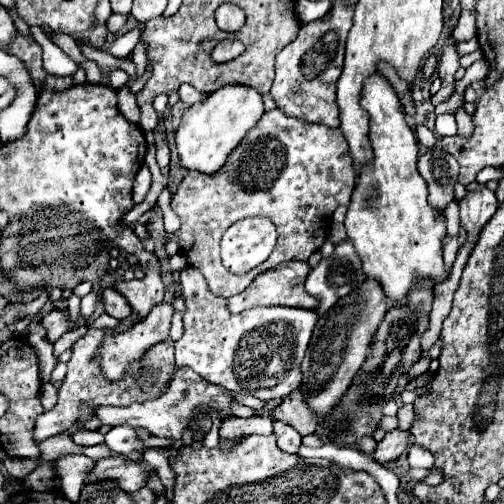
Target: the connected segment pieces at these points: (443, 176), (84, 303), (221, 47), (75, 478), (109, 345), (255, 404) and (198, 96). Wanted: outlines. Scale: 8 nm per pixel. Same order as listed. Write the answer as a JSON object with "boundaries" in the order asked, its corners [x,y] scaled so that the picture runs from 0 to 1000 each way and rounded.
{"boundaries":[[[[859,294],[831,310],[827,333],[831,345],[847,357],[851,405],[883,417],[883,409],[899,397],[899,369],[907,365],[911,349],[907,317],[891,302]]],[[[181,577],[161,593],[159,621],[165,623],[165,631],[169,631],[173,639],[181,635],[181,623],[185,623],[188,615],[192,593],[194,585],[187,577]]],[[[462,79],[462,83],[435,83],[419,111],[423,111],[427,123],[450,123],[462,111],[474,111],[474,103],[482,103],[482,99],[486,95],[478,95],[478,87],[470,79]]],[[[137,901],[137,905],[113,909],[109,933],[121,952],[121,964],[129,968],[129,984],[137,984],[137,992],[153,996],[161,964],[169,960],[169,940],[185,929],[185,921],[188,913],[181,913],[177,905]]],[[[312,603],[292,631],[284,631],[280,639],[272,639],[260,655],[252,659],[228,659],[220,651],[208,651],[208,667],[204,667],[204,679],[196,687],[196,730],[200,730],[200,742],[220,754],[220,758],[236,758],[252,746],[252,730],[264,722],[264,718],[276,718],[284,714],[284,706],[292,702],[292,694],[300,687],[308,687],[312,679],[323,679],[327,671],[335,671],[335,647],[339,647],[339,627],[343,627],[343,607],[339,603]]],[[[454,778],[454,782],[462,788],[464,794],[468,794],[472,800],[480,800],[486,806],[492,806],[500,812],[518,812],[524,808],[528,796],[514,794],[506,790],[504,786],[486,786],[476,780],[468,778]]],[[[363,167],[363,171],[355,175],[355,198],[379,210],[379,206],[391,206],[391,202],[407,198],[407,183],[391,183],[383,171]]]]}

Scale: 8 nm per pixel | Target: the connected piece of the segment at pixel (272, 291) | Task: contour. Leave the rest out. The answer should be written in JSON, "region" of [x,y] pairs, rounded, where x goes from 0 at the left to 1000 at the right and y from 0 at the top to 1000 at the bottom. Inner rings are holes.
{"region":[[[569,520],[569,524],[554,524],[530,540],[518,540],[490,575],[454,587],[450,591],[450,615],[458,623],[474,623],[482,615],[498,615],[510,607],[577,607],[577,611],[625,611],[629,595],[621,595],[609,579],[605,579],[605,552],[613,544],[613,524],[609,520]]]}

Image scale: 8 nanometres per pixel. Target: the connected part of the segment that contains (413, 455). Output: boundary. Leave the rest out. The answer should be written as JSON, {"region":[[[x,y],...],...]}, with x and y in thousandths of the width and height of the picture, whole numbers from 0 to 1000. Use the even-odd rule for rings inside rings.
{"region":[[[815,885],[812,897],[808,897],[808,905],[812,905],[812,921],[819,929],[855,929],[859,925],[855,897],[843,893],[843,889],[835,889],[835,885]]]}

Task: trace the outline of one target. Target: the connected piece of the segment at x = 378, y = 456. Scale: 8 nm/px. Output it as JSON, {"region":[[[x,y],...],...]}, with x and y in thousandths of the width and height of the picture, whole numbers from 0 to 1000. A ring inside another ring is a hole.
{"region":[[[780,853],[780,857],[764,861],[764,869],[748,881],[748,893],[740,897],[744,917],[772,921],[772,917],[780,917],[780,909],[792,909],[804,897],[808,865],[812,865],[812,857],[796,857],[796,853]]]}

